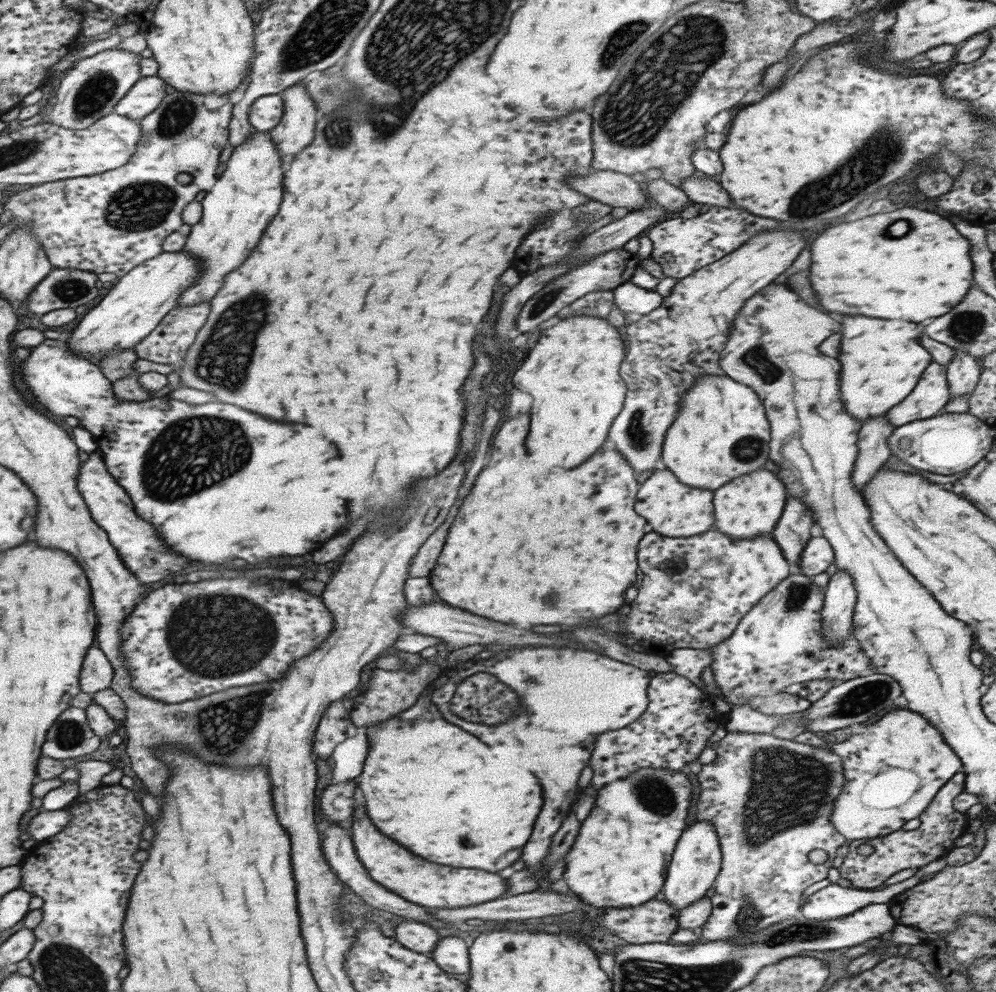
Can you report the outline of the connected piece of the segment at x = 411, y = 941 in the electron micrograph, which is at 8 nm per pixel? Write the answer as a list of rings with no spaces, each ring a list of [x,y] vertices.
[[[401,922],[395,926],[395,936],[393,936],[401,946],[413,950],[415,954],[427,956],[427,952],[435,946],[437,942],[437,932],[435,928],[429,928],[427,924],[421,922]]]

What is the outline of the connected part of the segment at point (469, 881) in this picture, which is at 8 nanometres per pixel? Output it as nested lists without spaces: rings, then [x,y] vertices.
[[[361,806],[353,810],[351,818],[353,818],[351,838],[359,862],[377,884],[381,884],[389,892],[395,892],[407,902],[427,908],[459,908],[459,906],[471,906],[471,904],[481,904],[485,900],[493,900],[505,892],[505,880],[501,880],[497,874],[431,864],[411,854],[409,850],[401,848],[397,842],[389,840],[379,830],[375,830],[375,826],[369,822]]]

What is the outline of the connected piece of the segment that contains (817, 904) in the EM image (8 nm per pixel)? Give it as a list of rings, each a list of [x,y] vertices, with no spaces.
[[[945,856],[935,858],[935,860],[931,860],[929,864],[921,866],[911,878],[907,878],[907,880],[903,880],[903,882],[897,882],[897,884],[891,884],[891,886],[877,888],[877,890],[855,890],[855,888],[843,888],[843,886],[829,884],[829,886],[817,890],[815,894],[811,894],[811,896],[805,900],[801,912],[803,912],[803,916],[809,918],[809,920],[829,920],[829,918],[843,918],[843,916],[847,916],[847,914],[851,914],[851,912],[859,910],[861,906],[867,906],[867,904],[889,904],[889,902],[891,902],[893,898],[897,898],[899,894],[905,894],[905,892],[907,892],[909,888],[913,888],[915,884],[921,884],[925,876],[937,874],[937,872],[941,872],[945,866],[947,866]]]

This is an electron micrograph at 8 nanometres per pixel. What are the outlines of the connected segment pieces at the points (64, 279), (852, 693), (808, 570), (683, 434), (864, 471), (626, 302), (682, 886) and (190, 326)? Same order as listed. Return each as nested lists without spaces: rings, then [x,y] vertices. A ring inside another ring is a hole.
[[[51,270],[49,276],[31,292],[27,304],[29,310],[37,316],[43,316],[51,310],[71,308],[97,298],[99,290],[95,288],[97,274],[77,272],[77,270]]]
[[[871,674],[865,678],[855,678],[843,684],[837,684],[833,688],[827,690],[827,694],[823,694],[823,698],[819,698],[817,702],[813,702],[807,710],[803,710],[801,714],[791,714],[791,716],[767,716],[761,714],[749,706],[731,706],[733,712],[729,714],[729,722],[725,724],[725,732],[727,734],[771,734],[777,726],[783,724],[799,724],[805,728],[805,732],[831,732],[831,730],[839,730],[839,728],[847,728],[851,724],[863,724],[863,726],[871,726],[877,720],[881,720],[885,714],[895,710],[895,700],[903,696],[903,690],[897,682],[891,680],[891,676],[883,676],[883,674]]]
[[[809,538],[799,556],[799,574],[813,578],[817,574],[823,574],[831,562],[835,562],[835,554],[829,540]]]
[[[703,376],[681,400],[681,412],[663,440],[661,462],[687,488],[717,492],[739,476],[771,468],[769,442],[771,430],[757,394],[729,376]]]
[[[879,416],[877,420],[869,420],[861,426],[857,436],[857,458],[851,470],[851,484],[855,492],[863,492],[867,484],[875,478],[879,468],[891,458],[891,452],[887,448],[887,438],[895,428],[887,422],[885,416]]]
[[[625,282],[621,286],[617,286],[613,292],[613,306],[617,306],[623,314],[649,314],[653,312],[659,304],[661,304],[661,296],[655,292],[655,290],[645,290],[645,288],[639,288],[635,284]]]
[[[695,822],[691,824],[679,838],[673,858],[665,872],[663,882],[663,902],[667,902],[675,912],[681,912],[683,908],[689,908],[705,898],[705,892],[715,884],[721,870],[721,848],[715,834],[715,828],[707,822]]]
[[[209,302],[207,304],[197,304],[193,308],[175,308],[171,310],[159,324],[157,328],[153,328],[153,332],[149,336],[145,336],[145,340],[141,340],[141,344],[133,346],[133,352],[137,354],[137,358],[149,360],[149,362],[157,362],[157,364],[167,364],[167,366],[179,366],[185,358],[185,352],[189,350],[189,346],[193,344],[199,328],[207,322],[209,316]]]

